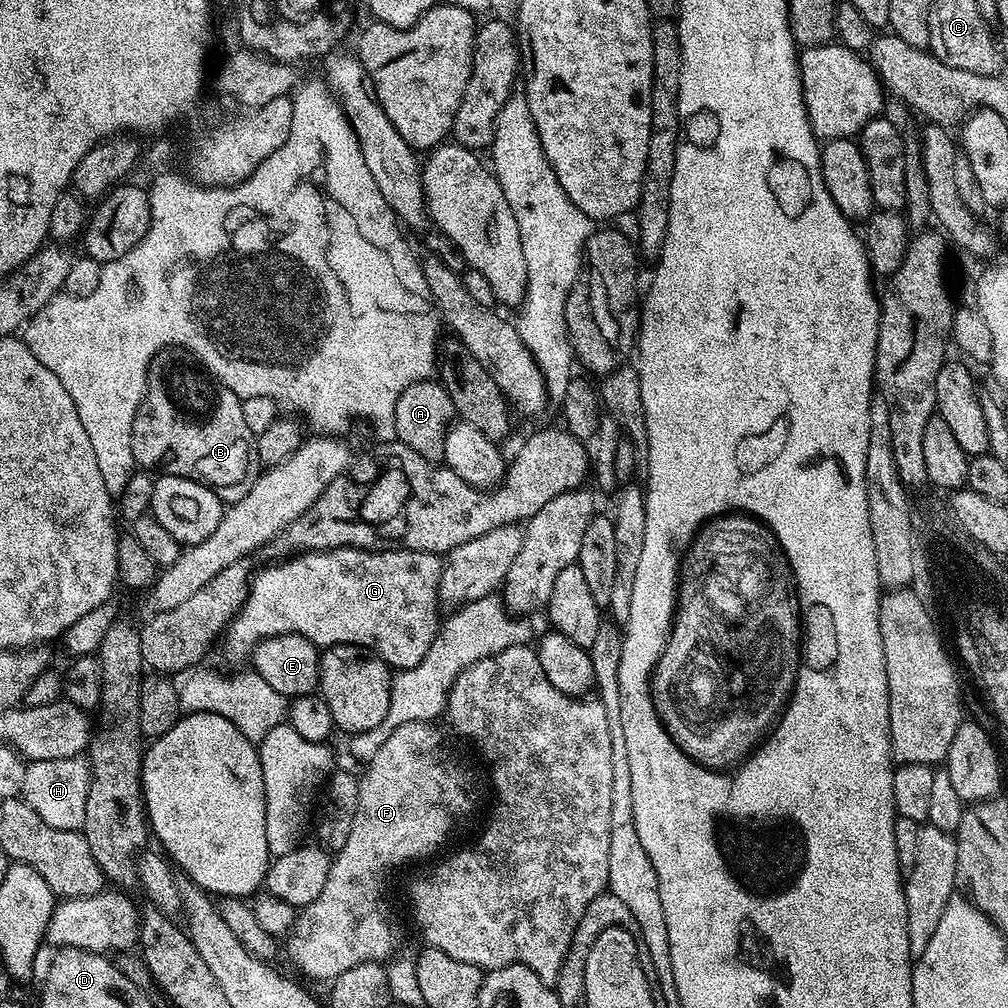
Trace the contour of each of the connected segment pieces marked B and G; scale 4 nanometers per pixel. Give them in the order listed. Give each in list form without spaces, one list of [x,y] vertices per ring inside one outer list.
[[[153,363],[148,373],[148,392],[134,422],[132,449],[137,465],[141,469],[157,468],[157,473],[166,476],[196,480],[213,490],[236,488],[244,479],[247,481],[248,467],[254,464],[254,437],[242,415],[240,397],[224,384],[217,384],[203,371],[183,372],[180,368],[167,368],[160,363]]]
[[[332,548],[329,552],[301,552],[293,554],[279,562],[272,562],[269,568],[264,568],[251,577],[248,586],[248,600],[240,609],[238,615],[232,617],[231,624],[226,629],[226,635],[223,637],[224,656],[228,660],[247,661],[256,649],[256,645],[267,636],[281,636],[282,634],[298,634],[306,638],[311,644],[323,650],[333,648],[336,644],[356,644],[359,648],[367,648],[375,655],[379,656],[389,668],[399,670],[402,668],[413,668],[426,658],[426,650],[434,642],[437,632],[440,631],[442,615],[442,601],[440,599],[440,579],[444,570],[444,560],[435,552],[408,552],[405,548],[395,550],[369,550],[366,548]]]

